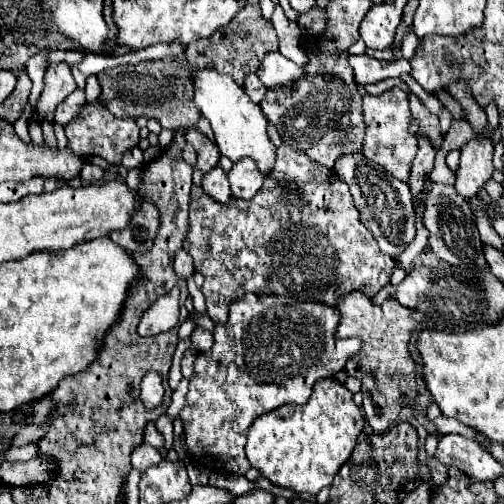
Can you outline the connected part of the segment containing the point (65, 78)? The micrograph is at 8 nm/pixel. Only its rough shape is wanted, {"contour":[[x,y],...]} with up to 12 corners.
{"contour":[[50,64],[38,102],[38,120],[76,90],[70,66]]}

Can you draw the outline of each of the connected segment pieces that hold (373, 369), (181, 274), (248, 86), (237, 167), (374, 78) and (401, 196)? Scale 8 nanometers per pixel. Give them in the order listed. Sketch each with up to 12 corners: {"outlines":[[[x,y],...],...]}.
{"outlines":[[[346,294],[338,336],[362,350],[346,372],[364,414],[386,432],[420,396],[412,332],[426,314]],[[184,250],[174,258],[174,272],[188,280],[194,274],[192,258]],[[256,74],[246,76],[244,90],[256,104],[266,86]],[[242,158],[228,172],[234,198],[250,200],[266,174],[252,158]],[[348,56],[358,84],[410,74],[410,62]],[[364,156],[334,172],[350,186],[380,250],[400,256],[416,238],[410,188]]]}

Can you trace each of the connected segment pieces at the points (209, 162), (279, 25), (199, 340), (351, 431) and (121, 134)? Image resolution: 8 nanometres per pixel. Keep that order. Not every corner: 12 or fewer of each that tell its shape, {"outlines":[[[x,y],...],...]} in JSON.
{"outlines":[[[194,128],[186,134],[198,152],[196,166],[208,172],[218,164],[220,150]],[[280,4],[272,24],[280,38],[280,54],[304,66],[300,26],[284,16]],[[196,326],[191,335],[192,348],[211,349],[213,335]],[[344,384],[256,418],[250,464],[318,494],[364,428]],[[100,100],[64,128],[82,156],[120,164],[138,146],[134,118],[116,118]]]}

